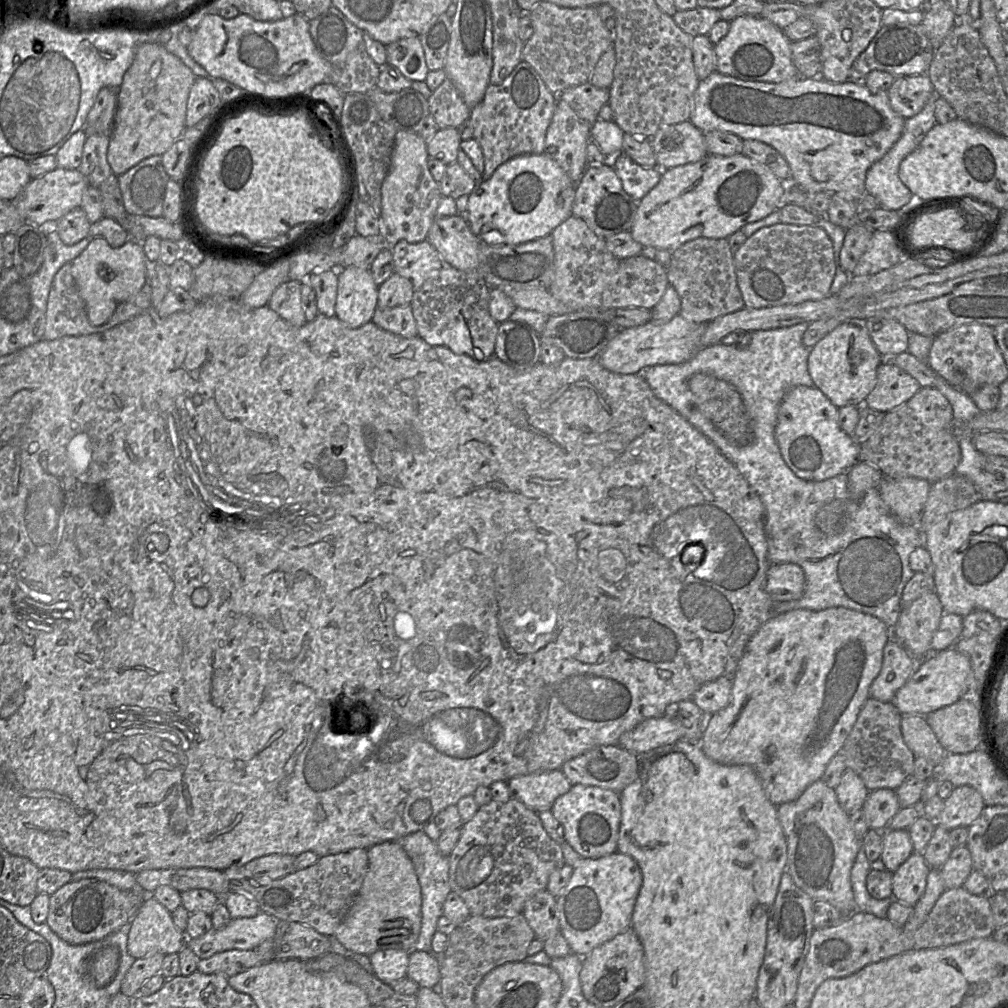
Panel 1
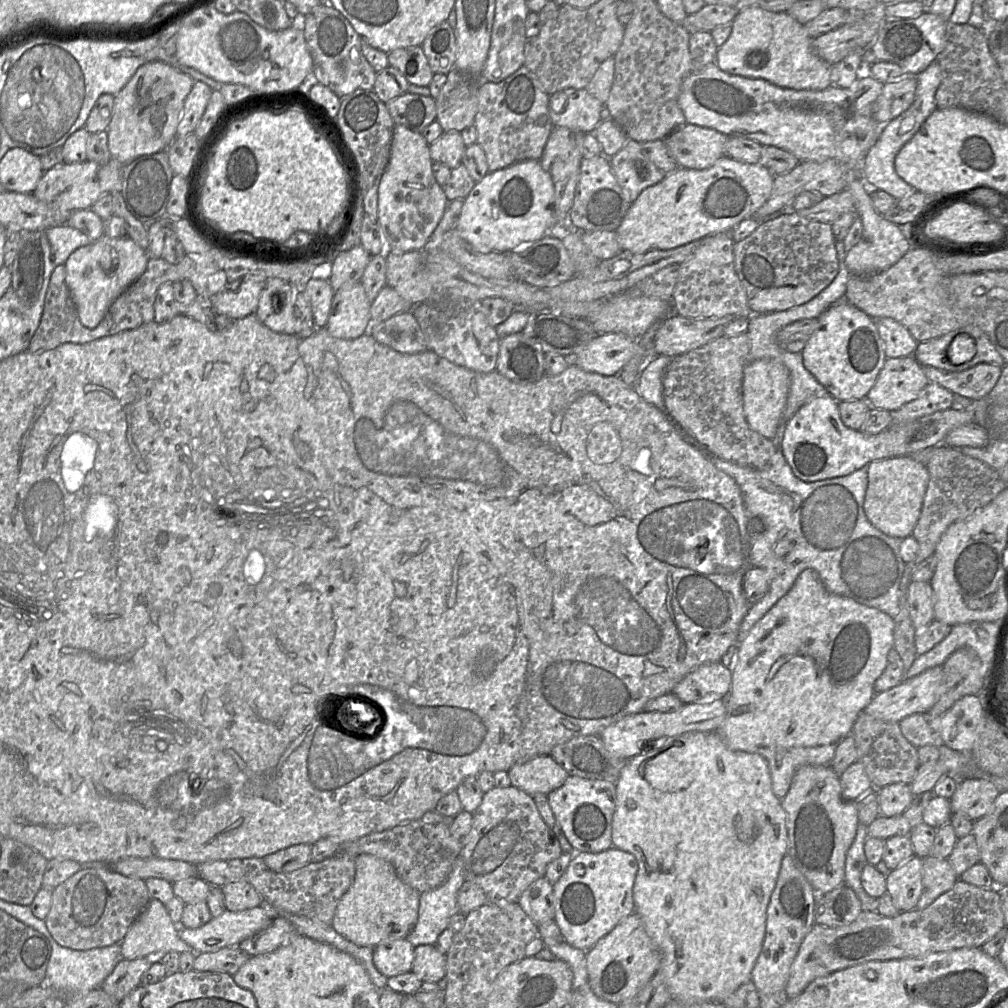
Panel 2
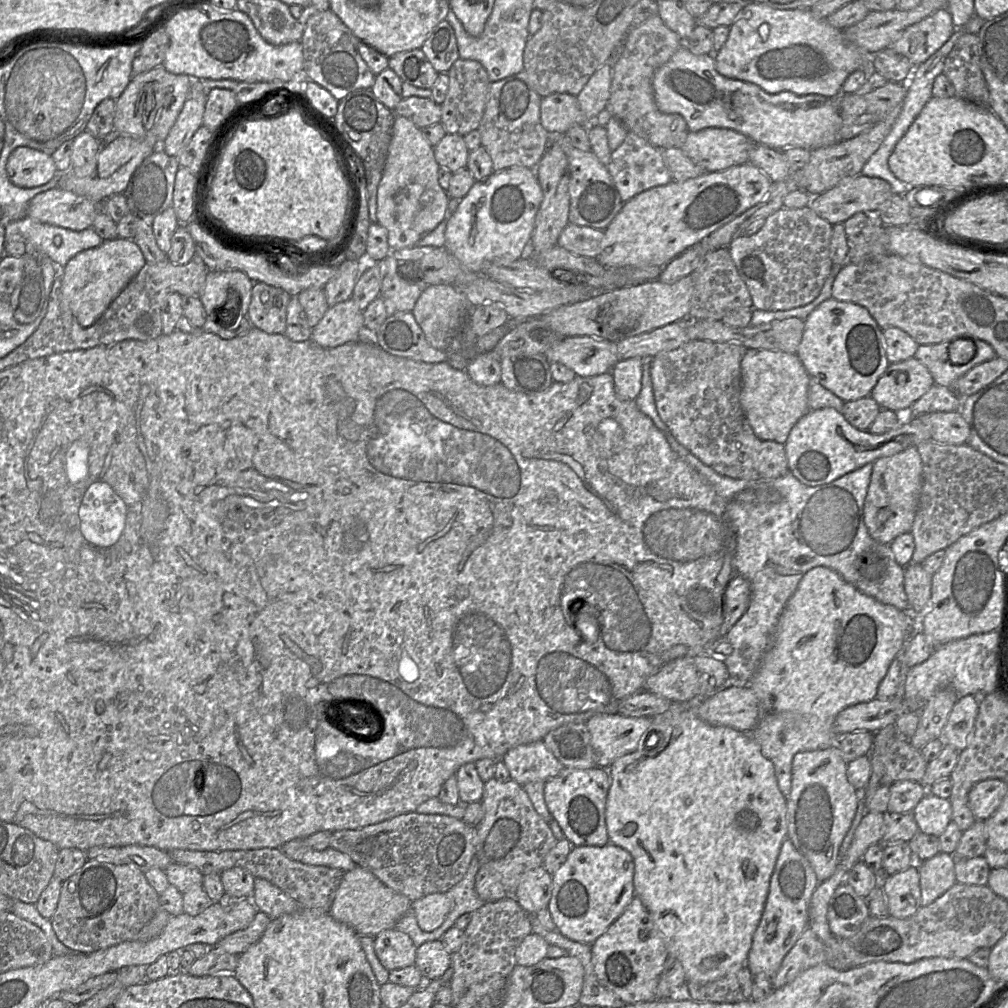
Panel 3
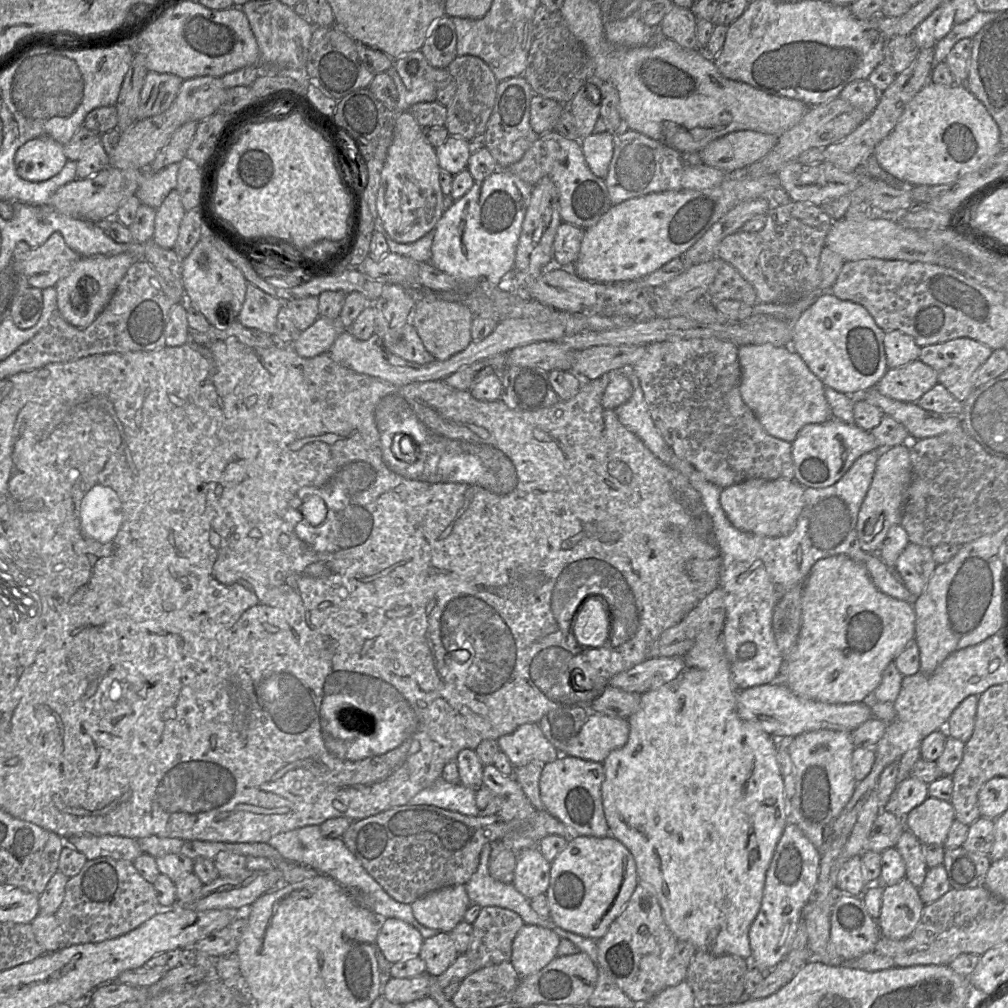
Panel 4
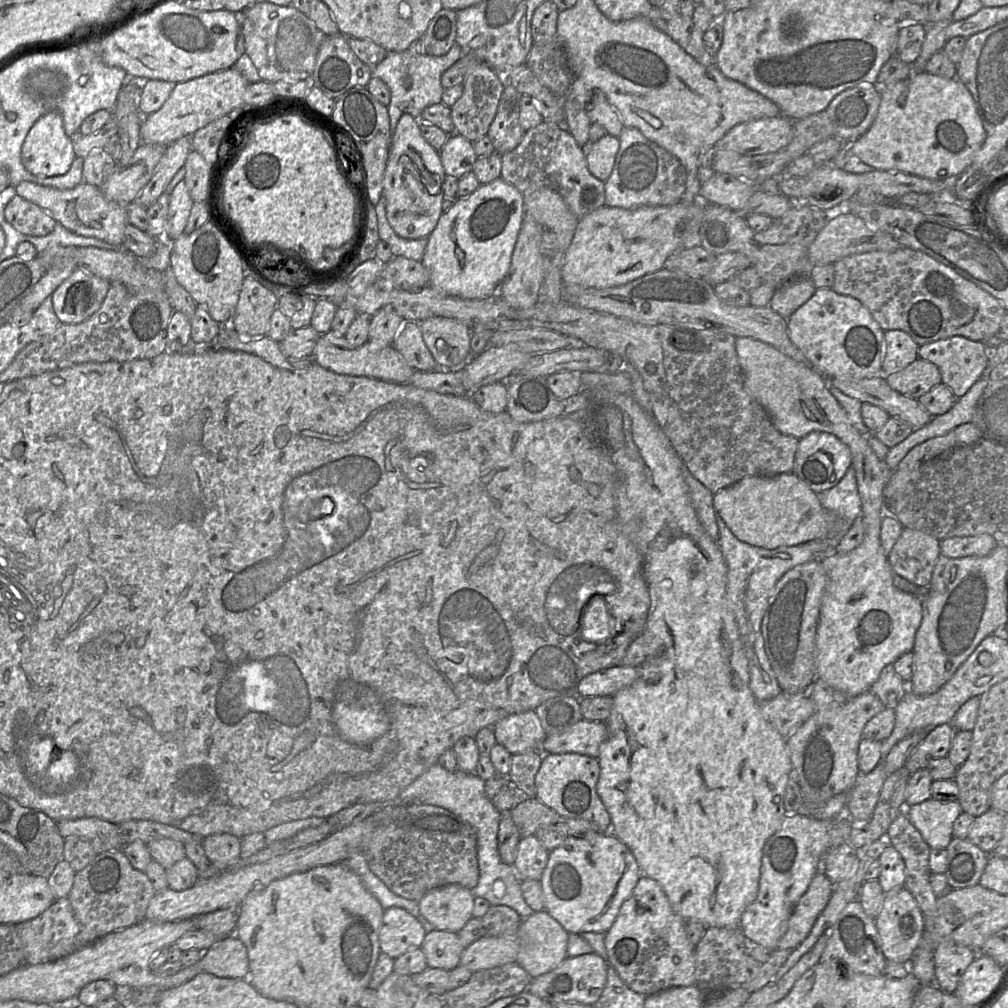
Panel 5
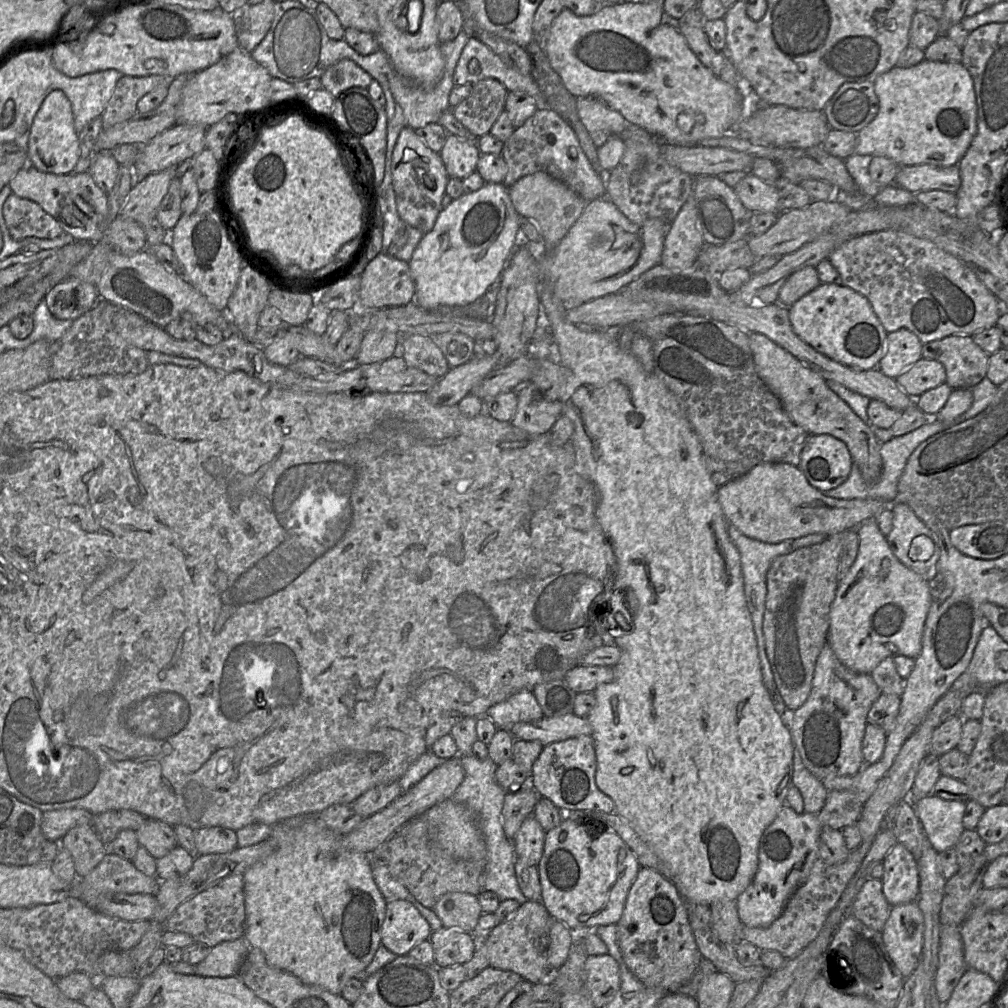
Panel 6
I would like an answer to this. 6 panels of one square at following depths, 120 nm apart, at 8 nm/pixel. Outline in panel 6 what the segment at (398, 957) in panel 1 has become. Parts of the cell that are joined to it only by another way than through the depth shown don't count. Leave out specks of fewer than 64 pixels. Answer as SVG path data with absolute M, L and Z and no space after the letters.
M406 900L388 901L381 927L381 944L397 956L407 955L418 943L429 939L432 930L418 909Z

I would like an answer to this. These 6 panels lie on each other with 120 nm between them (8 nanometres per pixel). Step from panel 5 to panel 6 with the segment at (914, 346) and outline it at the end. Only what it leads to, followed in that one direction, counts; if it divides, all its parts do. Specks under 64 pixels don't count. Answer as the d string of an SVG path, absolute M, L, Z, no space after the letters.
M905 328L887 333L885 354L877 369L895 379L922 357L922 345L918 337Z

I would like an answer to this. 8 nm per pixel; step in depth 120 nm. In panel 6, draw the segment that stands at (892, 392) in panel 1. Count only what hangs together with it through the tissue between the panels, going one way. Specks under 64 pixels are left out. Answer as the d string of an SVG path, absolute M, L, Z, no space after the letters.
M921 357L895 380L908 396L918 398L924 392L945 383L946 371L940 362Z

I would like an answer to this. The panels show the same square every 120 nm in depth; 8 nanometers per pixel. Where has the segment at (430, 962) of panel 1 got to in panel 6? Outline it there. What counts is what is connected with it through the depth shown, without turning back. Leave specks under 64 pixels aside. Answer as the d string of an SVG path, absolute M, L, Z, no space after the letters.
M446 927L432 931L429 940L434 950L434 964L439 969L467 963L479 943L467 931Z

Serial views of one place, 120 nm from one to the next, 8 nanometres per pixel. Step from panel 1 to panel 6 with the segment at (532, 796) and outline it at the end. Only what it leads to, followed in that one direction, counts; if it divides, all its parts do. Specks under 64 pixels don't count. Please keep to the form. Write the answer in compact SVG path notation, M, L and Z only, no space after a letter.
M521 690L492 706L486 716L498 728L509 730L516 723L537 721L544 714L532 691Z

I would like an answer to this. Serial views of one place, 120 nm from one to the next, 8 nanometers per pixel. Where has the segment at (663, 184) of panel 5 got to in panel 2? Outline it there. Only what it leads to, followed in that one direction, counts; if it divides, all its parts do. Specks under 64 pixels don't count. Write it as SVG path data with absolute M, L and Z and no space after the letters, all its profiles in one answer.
M628 140L622 149L609 159L613 173L625 192L625 198L634 202L640 193L666 175L642 152L641 144Z

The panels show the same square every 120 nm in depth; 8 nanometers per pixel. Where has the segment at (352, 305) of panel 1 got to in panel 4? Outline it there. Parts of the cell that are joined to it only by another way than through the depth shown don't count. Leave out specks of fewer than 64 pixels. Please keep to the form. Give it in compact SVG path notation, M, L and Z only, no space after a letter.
M319 318L293 342L293 349L303 358L313 358L329 351L336 338L347 330L340 318Z

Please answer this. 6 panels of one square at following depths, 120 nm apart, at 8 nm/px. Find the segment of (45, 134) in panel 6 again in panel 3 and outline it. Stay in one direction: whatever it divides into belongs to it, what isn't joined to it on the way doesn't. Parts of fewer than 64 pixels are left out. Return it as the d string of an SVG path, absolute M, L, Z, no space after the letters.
M27 146L12 151L6 171L10 181L22 188L41 186L59 174L52 154Z

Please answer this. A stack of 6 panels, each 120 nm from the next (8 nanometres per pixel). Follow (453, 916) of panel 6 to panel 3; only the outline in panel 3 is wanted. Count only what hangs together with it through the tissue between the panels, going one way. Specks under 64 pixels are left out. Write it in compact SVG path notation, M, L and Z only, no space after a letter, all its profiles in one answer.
M432 893L412 901L413 910L419 927L426 932L437 929L445 921L452 908L452 902L446 893Z

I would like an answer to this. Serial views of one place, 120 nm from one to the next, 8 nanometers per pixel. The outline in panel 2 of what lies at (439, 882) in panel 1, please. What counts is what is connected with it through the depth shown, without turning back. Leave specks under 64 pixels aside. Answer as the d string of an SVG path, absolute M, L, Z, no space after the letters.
M459 856L442 885L419 894L417 922L406 937L414 947L436 944L439 935L448 927L450 918L459 913L457 893L464 881L464 862Z

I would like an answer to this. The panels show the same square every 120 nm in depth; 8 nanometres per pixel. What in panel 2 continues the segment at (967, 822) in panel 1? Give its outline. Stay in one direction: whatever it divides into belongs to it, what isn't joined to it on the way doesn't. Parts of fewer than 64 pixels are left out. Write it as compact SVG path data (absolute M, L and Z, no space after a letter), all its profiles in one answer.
M986 778L959 779L950 799L952 813L966 816L973 822L984 817L1000 791Z

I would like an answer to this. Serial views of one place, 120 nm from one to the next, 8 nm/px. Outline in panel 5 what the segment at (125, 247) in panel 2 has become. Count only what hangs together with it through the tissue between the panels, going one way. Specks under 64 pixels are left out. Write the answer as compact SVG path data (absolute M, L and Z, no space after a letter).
M76 268L51 295L55 314L63 324L89 319L101 307L110 286L108 280Z

